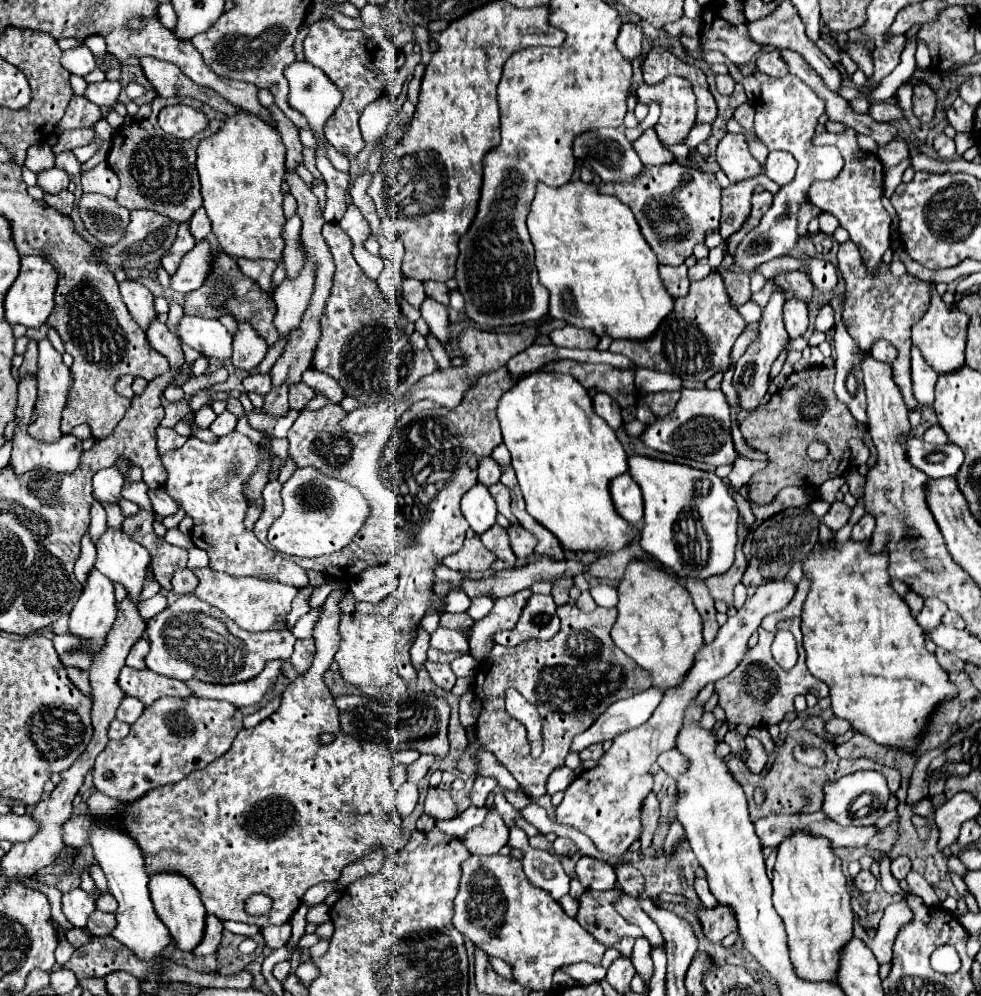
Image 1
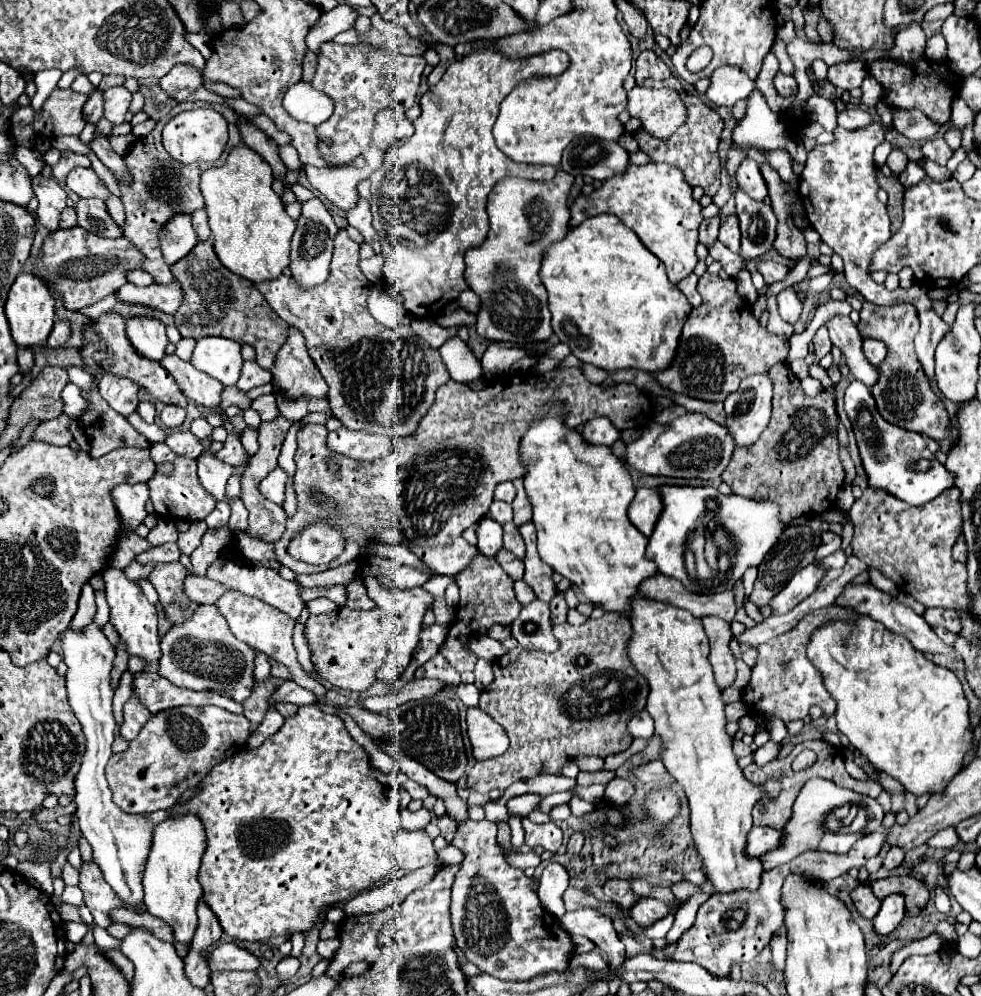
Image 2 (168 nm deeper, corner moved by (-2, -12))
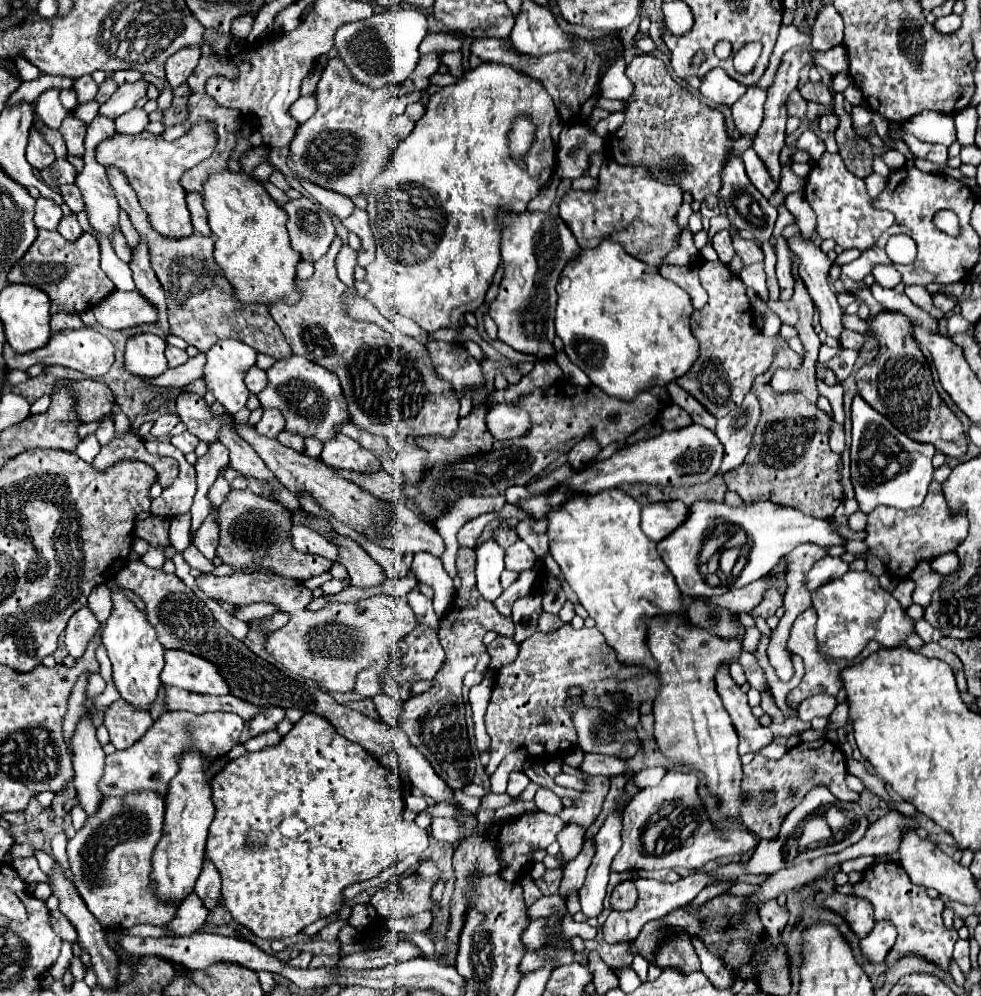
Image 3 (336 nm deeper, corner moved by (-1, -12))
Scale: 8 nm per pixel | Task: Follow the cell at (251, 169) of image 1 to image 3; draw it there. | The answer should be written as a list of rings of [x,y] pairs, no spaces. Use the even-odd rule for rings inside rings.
[[[226,168],[222,172],[214,172],[214,176],[206,180],[202,198],[208,212],[208,224],[216,240],[214,260],[236,288],[236,298],[244,304],[270,304],[276,300],[294,304],[300,296],[294,286],[300,256],[290,246],[286,212],[270,198],[264,186],[242,170],[232,172]]]

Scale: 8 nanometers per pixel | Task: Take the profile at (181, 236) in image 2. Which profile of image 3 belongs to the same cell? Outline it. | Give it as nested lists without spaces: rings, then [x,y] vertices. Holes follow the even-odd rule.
[[[212,120],[196,122],[184,136],[174,142],[166,142],[160,136],[142,132],[136,136],[116,134],[110,140],[104,140],[96,148],[96,160],[102,166],[118,166],[126,176],[132,188],[138,194],[140,206],[146,210],[150,226],[166,238],[188,238],[194,234],[190,212],[186,208],[186,192],[178,184],[180,176],[206,160],[214,152],[214,144],[218,144],[218,134],[214,134],[216,124]]]

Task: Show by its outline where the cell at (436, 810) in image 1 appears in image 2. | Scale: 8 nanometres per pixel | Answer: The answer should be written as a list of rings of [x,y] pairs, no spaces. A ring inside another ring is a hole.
[[[467,820],[457,828],[453,846],[463,852],[463,862],[453,884],[451,920],[455,942],[465,958],[481,972],[499,980],[529,980],[539,972],[561,972],[567,968],[573,950],[571,936],[539,904],[531,888],[533,878],[507,864],[497,844],[497,824]]]

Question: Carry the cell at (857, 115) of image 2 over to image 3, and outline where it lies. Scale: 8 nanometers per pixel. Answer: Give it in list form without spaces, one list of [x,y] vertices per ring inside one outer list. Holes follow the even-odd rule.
[[[824,114],[820,118],[820,130],[822,132],[834,132],[838,128],[838,124],[840,124],[840,118],[836,114]]]

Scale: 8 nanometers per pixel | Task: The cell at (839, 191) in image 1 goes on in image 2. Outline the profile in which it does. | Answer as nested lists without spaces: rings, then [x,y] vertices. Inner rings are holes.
[[[871,122],[867,126],[845,130],[835,128],[833,130],[833,142],[815,146],[809,152],[809,158],[805,162],[805,170],[799,180],[799,198],[805,206],[805,214],[809,224],[819,232],[821,240],[829,244],[845,262],[845,278],[849,286],[853,286],[857,292],[865,296],[867,302],[877,306],[889,306],[889,304],[913,304],[919,312],[921,328],[915,336],[915,352],[919,362],[923,364],[923,370],[927,372],[927,378],[933,378],[933,354],[939,344],[939,340],[951,330],[933,310],[931,300],[925,294],[925,288],[919,288],[917,284],[909,290],[897,288],[887,290],[883,284],[877,284],[871,280],[871,274],[867,272],[873,252],[891,236],[891,222],[885,210],[885,204],[877,200],[877,176],[873,166],[873,150],[877,144],[885,140],[885,130],[879,122]],[[823,164],[829,164],[829,172],[825,172]]]

